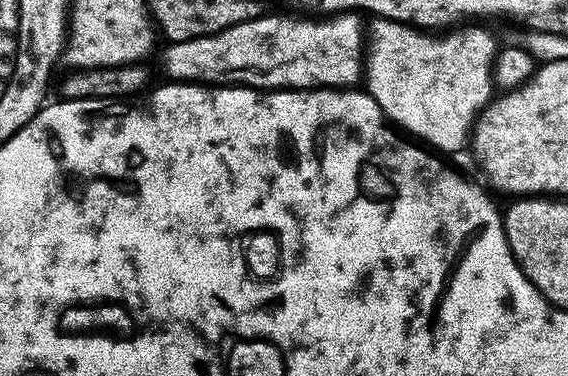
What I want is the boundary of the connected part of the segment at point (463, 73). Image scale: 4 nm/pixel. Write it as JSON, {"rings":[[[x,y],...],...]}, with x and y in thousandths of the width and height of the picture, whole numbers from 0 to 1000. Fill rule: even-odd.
{"rings":[[[658,45],[655,56],[653,64],[648,61],[643,85],[646,120],[639,218],[644,242],[671,282],[681,316],[729,370],[780,410],[805,404],[813,388],[817,394],[838,311],[868,255],[864,181],[879,130],[877,112],[873,114],[866,90],[847,69],[822,69],[801,85],[764,90],[729,66],[674,45]]]}

